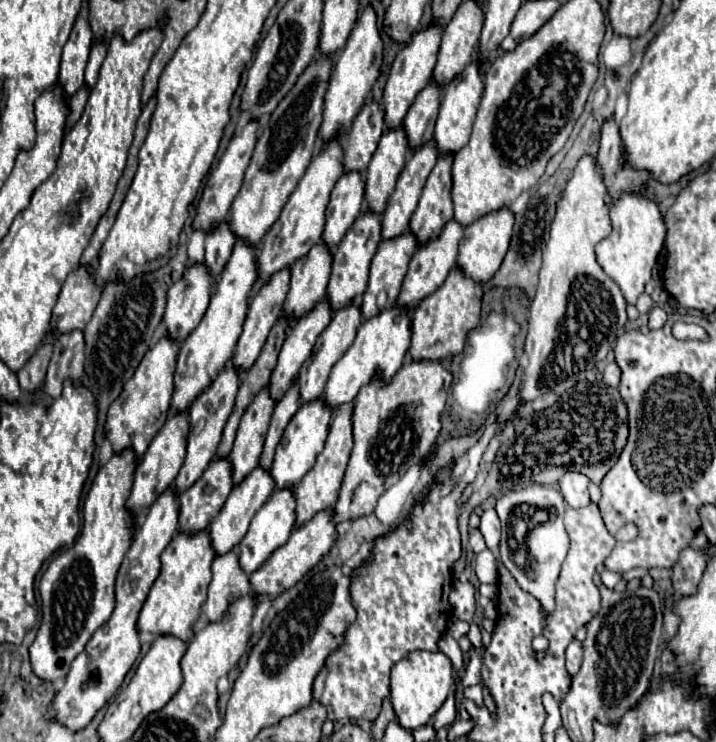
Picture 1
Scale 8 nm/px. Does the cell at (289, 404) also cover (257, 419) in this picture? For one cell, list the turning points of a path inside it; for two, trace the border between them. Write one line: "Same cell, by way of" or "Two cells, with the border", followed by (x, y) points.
Two cells, with the border (259, 465), (260, 456), (263, 452), (266, 434), (269, 428), (269, 423), (272, 414), (274, 413), (277, 401)

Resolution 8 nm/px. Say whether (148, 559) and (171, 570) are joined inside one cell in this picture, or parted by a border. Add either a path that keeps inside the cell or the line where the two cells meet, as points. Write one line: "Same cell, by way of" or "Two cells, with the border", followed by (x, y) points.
Two cells, with the border (141, 633), (138, 630), (140, 610), (146, 601), (150, 588), (160, 575), (162, 552), (170, 544), (175, 533), (178, 532)

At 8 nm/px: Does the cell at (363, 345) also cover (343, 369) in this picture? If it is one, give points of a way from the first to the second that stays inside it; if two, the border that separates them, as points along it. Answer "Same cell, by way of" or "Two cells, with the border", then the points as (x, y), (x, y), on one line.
Same cell, by way of (364, 367)

